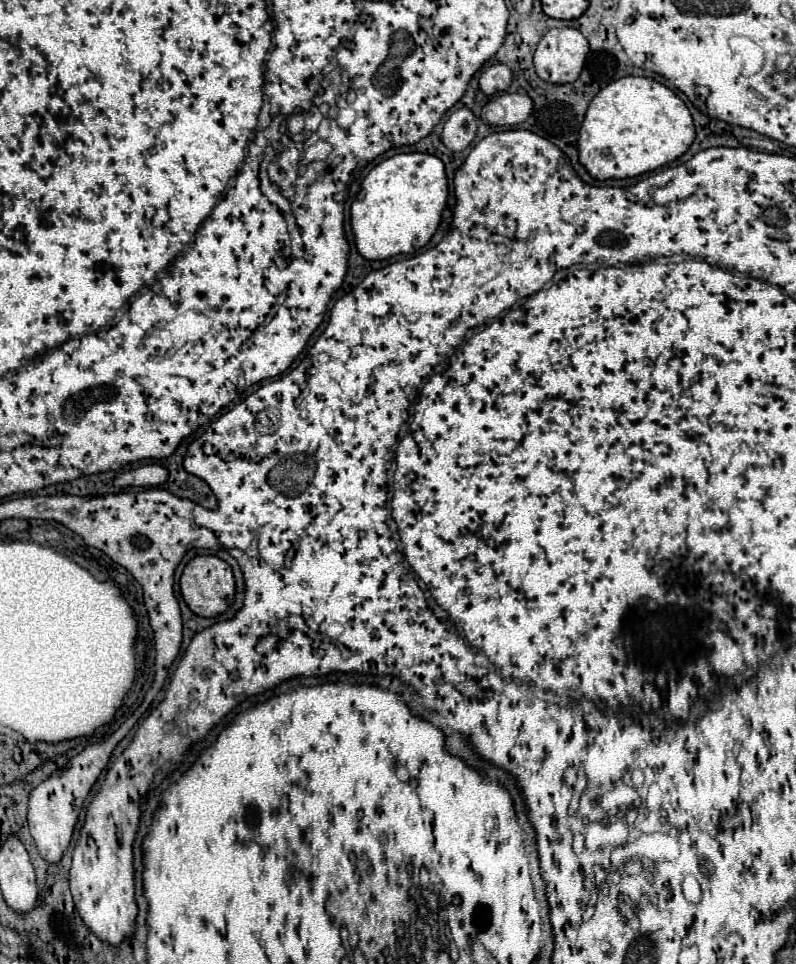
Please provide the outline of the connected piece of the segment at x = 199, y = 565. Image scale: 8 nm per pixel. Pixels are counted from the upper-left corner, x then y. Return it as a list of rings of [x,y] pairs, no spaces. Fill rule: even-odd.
[[[198,555],[192,561],[188,561],[188,565],[182,571],[180,577],[180,593],[186,601],[186,605],[190,607],[190,611],[194,611],[200,617],[216,617],[220,613],[226,611],[226,607],[232,603],[234,599],[234,575],[230,565],[214,555]]]

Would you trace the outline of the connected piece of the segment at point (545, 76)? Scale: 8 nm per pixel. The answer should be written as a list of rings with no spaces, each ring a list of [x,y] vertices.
[[[550,29],[534,53],[534,69],[542,81],[574,83],[588,57],[588,41],[578,29]]]

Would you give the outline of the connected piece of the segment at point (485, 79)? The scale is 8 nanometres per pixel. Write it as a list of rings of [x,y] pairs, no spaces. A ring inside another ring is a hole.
[[[494,63],[486,67],[478,79],[478,87],[484,95],[496,95],[506,91],[512,83],[512,71],[504,63]]]

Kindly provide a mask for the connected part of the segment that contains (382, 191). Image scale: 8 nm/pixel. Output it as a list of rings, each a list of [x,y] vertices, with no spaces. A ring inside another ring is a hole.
[[[398,153],[378,163],[362,181],[362,189],[350,209],[350,225],[358,253],[368,261],[382,261],[394,255],[410,255],[420,251],[434,235],[448,199],[448,181],[444,163],[428,153]]]

